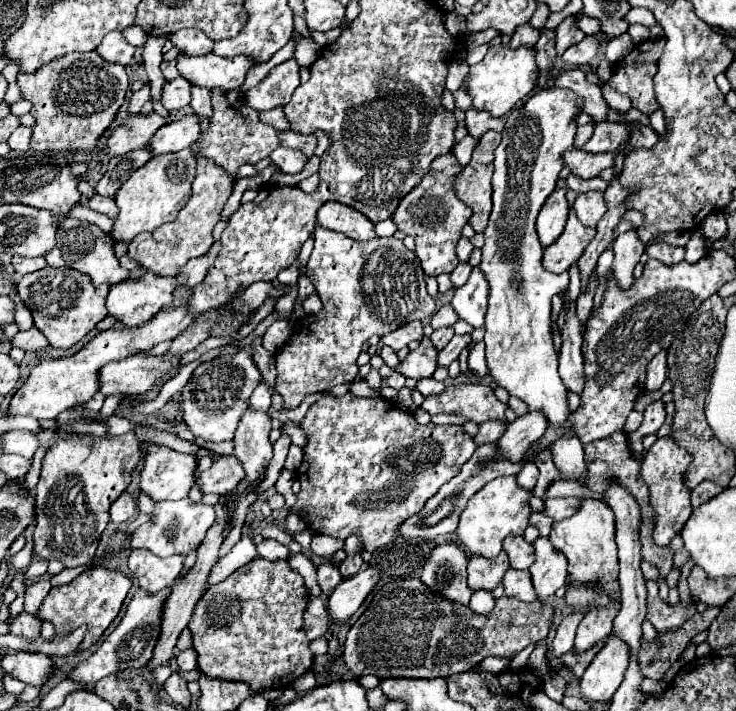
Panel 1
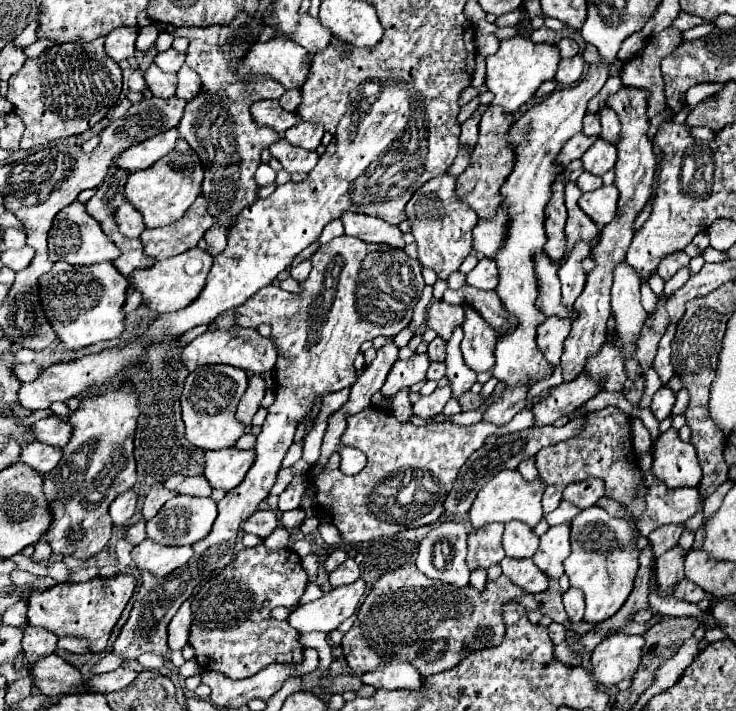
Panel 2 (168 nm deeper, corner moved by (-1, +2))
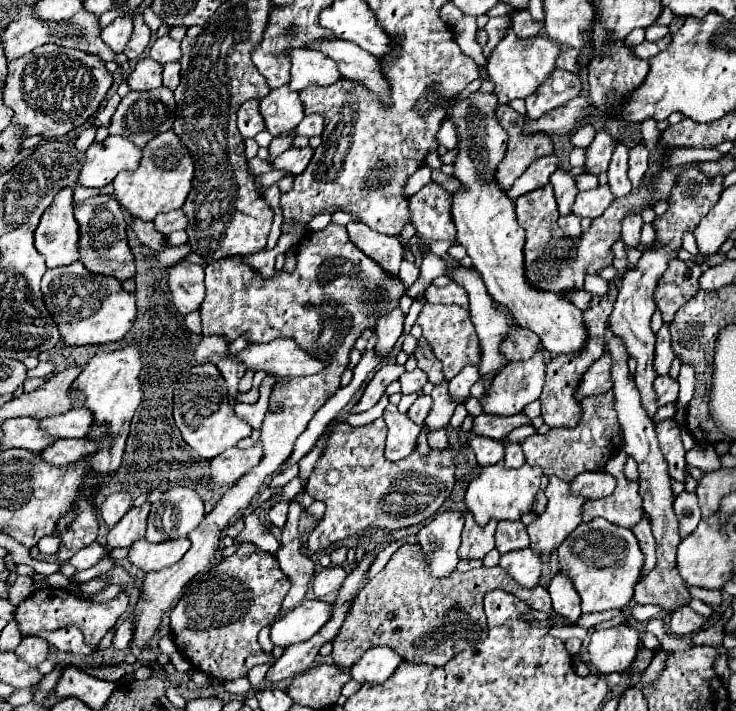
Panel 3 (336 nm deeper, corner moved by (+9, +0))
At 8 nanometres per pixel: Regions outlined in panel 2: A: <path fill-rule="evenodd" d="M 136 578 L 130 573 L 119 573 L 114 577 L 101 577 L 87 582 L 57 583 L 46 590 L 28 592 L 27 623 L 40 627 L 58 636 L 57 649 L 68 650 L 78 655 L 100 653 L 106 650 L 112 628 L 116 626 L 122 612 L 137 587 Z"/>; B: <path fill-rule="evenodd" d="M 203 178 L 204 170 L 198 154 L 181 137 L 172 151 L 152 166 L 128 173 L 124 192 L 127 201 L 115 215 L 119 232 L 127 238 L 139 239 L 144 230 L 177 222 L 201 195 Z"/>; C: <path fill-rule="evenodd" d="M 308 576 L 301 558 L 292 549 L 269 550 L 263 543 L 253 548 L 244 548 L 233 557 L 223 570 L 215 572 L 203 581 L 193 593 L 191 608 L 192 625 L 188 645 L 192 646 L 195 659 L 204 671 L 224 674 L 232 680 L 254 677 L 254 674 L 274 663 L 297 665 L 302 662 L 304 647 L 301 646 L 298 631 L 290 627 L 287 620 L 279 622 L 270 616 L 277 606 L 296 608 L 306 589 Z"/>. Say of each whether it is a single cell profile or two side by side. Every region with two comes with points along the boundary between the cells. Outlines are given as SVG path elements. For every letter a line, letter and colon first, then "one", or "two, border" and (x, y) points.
A: two, border (59, 638), (65, 635), (80, 635), (89, 643), (90, 651)
B: two, border (127, 201), (139, 212), (146, 229)
C: one

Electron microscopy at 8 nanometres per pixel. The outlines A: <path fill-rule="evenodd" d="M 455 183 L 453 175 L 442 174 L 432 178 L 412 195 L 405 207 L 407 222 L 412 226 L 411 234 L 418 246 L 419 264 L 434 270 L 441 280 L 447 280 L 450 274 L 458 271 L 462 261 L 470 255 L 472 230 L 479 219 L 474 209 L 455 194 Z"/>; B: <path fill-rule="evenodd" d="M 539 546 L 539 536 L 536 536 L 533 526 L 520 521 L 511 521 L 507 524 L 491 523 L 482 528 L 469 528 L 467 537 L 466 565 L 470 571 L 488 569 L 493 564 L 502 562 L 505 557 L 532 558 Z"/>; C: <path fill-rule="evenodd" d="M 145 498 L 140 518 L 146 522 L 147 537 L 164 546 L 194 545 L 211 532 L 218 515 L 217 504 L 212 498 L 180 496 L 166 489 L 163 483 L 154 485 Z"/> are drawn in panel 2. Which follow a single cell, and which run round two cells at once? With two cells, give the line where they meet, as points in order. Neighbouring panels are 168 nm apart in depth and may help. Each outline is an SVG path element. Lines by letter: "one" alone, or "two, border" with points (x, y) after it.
A: one
B: two, border (505, 525), (502, 533), (502, 546), (505, 556)
C: two, border (176, 495), (161, 508), (146, 523)

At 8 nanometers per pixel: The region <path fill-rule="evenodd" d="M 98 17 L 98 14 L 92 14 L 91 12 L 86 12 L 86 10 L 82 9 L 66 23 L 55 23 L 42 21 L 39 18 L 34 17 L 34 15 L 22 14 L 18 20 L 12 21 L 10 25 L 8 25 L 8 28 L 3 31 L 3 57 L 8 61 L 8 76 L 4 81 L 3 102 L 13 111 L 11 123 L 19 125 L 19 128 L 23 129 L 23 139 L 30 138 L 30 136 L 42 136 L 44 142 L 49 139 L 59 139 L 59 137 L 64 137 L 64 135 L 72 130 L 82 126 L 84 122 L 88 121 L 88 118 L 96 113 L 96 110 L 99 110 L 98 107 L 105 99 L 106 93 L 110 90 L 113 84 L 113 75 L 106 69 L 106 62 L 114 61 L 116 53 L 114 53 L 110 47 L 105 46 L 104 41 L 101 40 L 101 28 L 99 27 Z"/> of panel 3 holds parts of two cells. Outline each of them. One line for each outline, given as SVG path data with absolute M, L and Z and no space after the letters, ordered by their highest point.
M82 9L66 23L55 23L42 21L39 18L34 17L34 15L22 14L18 20L12 21L10 25L8 25L8 28L3 31L3 57L10 63L21 56L28 55L29 52L32 52L32 50L39 46L53 43L92 52L95 55L100 56L105 62L114 61L116 53L114 53L110 47L105 46L104 41L101 40L101 28L99 27L98 17L98 14L92 14L91 12L86 12L86 10Z
M48 43L39 46L7 64L8 76L4 81L3 102L12 109L11 123L23 129L23 139L30 136L42 136L45 140L59 139L88 121L113 84L113 75L106 69L106 62L92 52L78 48Z

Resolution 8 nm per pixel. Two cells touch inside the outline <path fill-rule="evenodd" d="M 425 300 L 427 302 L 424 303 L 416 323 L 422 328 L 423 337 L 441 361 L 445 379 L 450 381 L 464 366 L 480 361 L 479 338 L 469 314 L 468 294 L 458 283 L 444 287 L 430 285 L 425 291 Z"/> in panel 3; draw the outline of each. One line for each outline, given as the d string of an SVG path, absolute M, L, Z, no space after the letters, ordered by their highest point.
M451 283L444 287L428 286L425 291L425 300L431 304L461 306L469 311L468 294L458 283Z
M424 303L416 323L422 328L423 337L443 365L445 379L454 378L467 364L480 361L479 338L471 320L469 311L461 306Z

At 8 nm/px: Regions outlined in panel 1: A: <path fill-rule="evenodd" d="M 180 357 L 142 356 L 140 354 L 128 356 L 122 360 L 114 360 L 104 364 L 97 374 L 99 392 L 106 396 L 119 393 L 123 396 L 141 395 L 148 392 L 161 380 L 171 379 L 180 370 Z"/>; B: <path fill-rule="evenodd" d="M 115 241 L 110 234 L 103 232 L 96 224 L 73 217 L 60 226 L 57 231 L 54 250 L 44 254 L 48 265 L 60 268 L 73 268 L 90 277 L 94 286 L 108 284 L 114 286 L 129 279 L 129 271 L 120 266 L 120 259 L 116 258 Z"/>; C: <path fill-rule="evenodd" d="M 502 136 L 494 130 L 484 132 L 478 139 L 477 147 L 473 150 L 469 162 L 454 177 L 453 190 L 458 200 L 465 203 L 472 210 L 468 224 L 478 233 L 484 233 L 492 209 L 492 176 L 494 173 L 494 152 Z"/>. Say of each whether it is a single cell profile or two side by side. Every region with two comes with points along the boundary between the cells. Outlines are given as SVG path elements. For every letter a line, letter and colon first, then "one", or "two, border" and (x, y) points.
A: one
B: one
C: one

